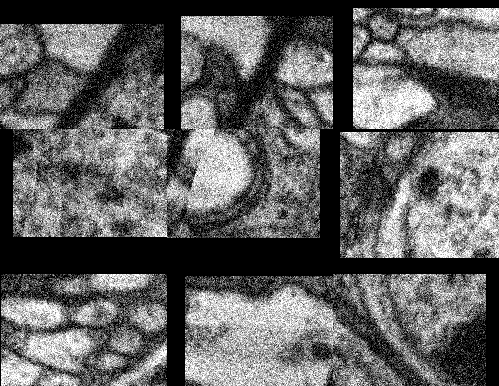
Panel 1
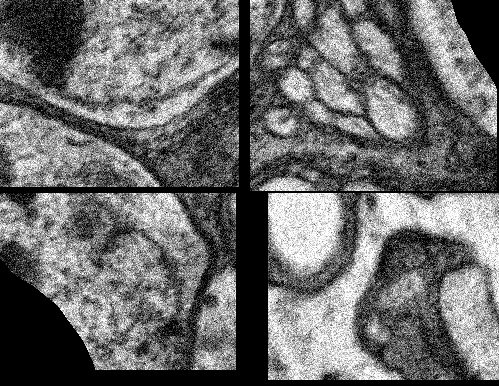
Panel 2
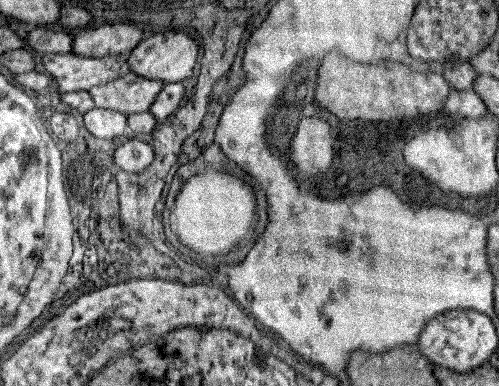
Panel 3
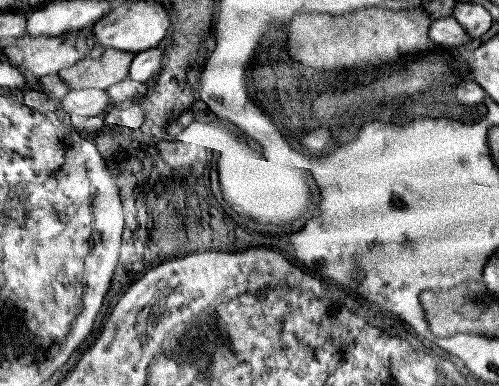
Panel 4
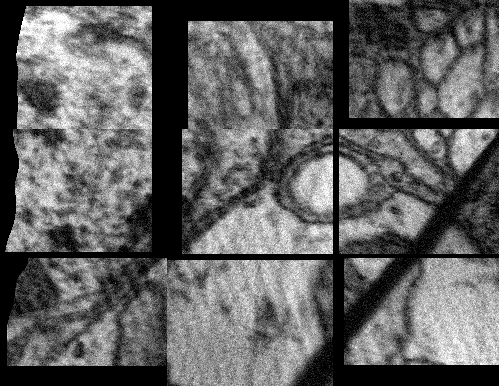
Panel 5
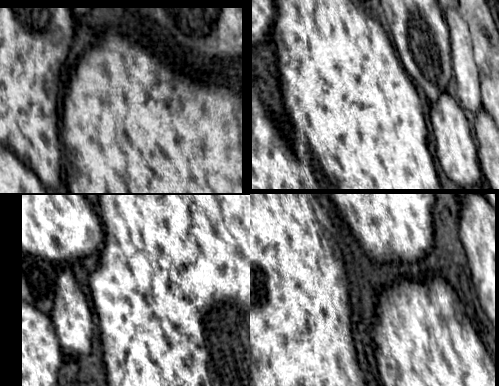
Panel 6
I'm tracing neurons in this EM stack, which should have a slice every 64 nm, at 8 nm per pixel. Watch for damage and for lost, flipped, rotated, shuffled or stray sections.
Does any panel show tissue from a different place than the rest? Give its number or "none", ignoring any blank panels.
6

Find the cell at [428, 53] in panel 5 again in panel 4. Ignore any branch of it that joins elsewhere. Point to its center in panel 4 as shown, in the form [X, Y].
[81, 105]

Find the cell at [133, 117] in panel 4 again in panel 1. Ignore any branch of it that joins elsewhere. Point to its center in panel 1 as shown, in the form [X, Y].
[305, 137]

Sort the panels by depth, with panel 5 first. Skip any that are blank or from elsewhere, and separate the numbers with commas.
5, 1, 3, 2, 4

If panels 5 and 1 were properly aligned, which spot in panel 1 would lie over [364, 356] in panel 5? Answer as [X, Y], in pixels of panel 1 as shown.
[422, 46]

